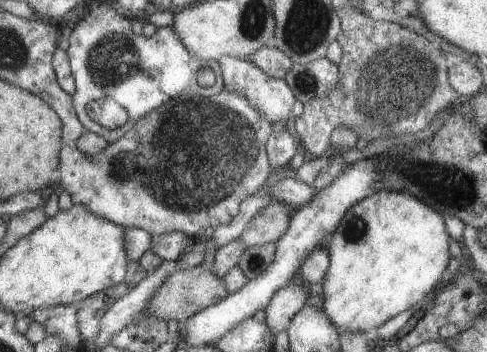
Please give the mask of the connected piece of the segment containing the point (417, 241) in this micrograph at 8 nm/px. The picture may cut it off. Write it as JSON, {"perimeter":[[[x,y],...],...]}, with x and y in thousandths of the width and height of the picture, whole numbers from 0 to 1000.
{"perimeter":[[[793,534],[766,540],[741,571],[727,577],[704,605],[688,656],[680,665],[680,676],[671,679],[665,693],[665,705],[674,724],[674,756],[663,798],[659,798],[659,844],[663,849],[657,881],[663,884],[667,901],[680,912],[680,918],[698,935],[700,940],[725,940],[725,946],[743,946],[758,940],[758,935],[774,935],[780,923],[786,923],[791,912],[803,906],[803,901],[848,872],[854,861],[860,861],[877,832],[906,798],[906,778],[910,776],[918,747],[922,741],[922,710],[920,710],[922,668],[914,656],[914,634],[910,634],[910,614],[889,599],[885,588],[877,588],[877,577],[860,571],[848,554],[828,548],[828,543],[795,543]]]}

